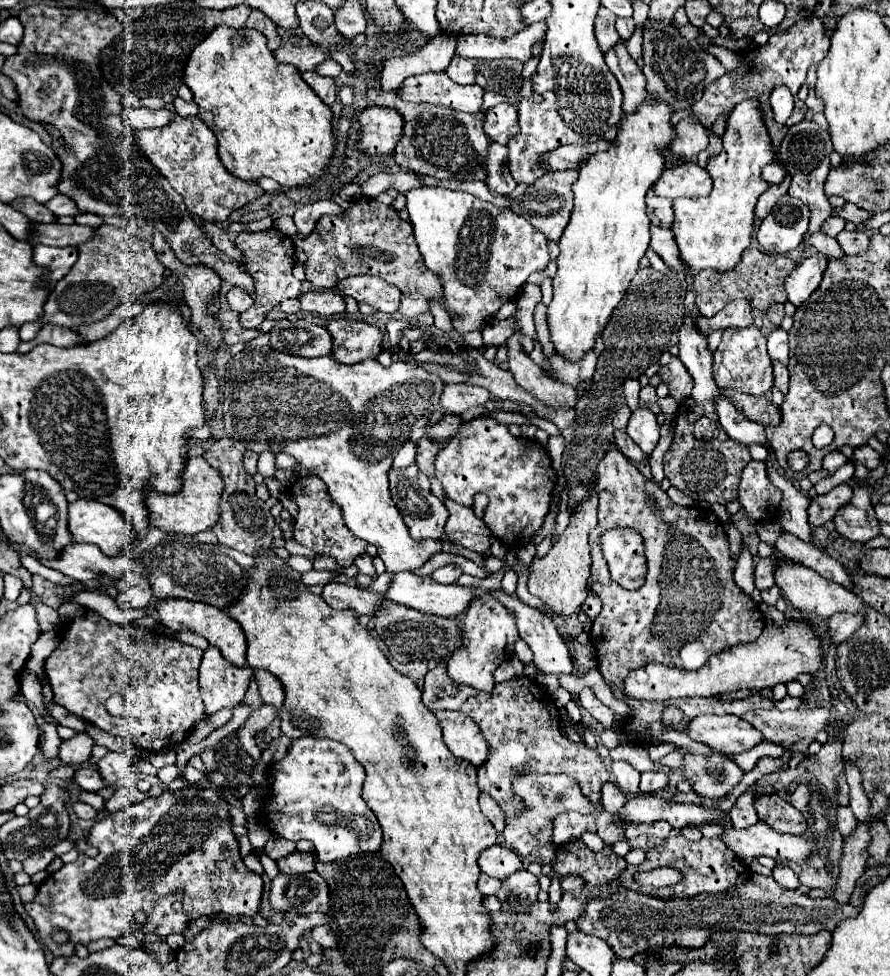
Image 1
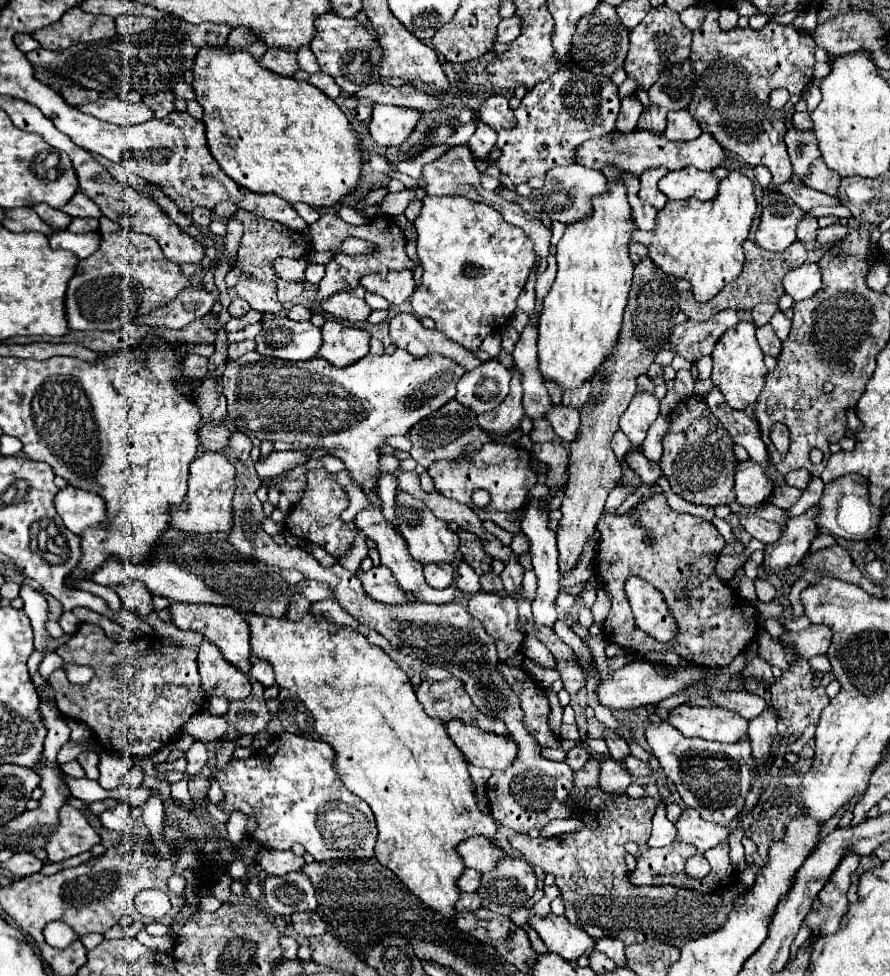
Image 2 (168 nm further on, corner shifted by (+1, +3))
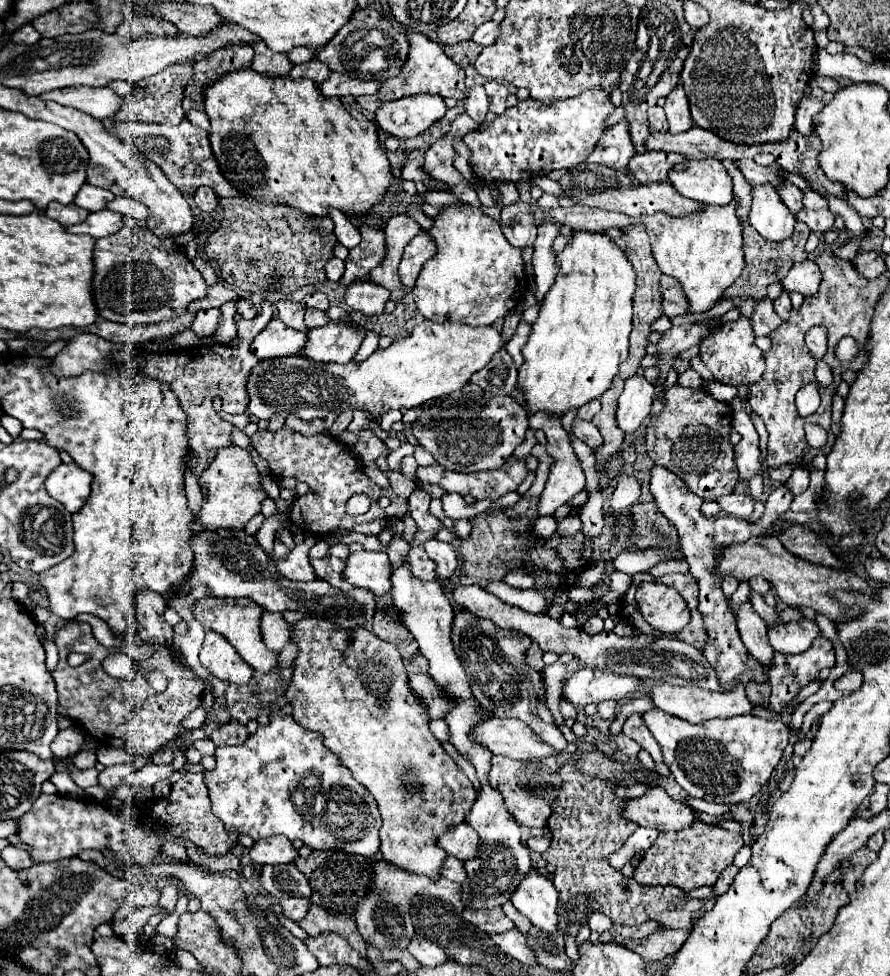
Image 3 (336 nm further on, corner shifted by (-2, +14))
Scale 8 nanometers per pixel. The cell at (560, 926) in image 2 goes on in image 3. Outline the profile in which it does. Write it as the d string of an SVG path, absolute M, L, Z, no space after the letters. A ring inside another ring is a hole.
M533 868L513 892L511 904L539 930L561 934L557 928L557 898L559 896L553 882Z

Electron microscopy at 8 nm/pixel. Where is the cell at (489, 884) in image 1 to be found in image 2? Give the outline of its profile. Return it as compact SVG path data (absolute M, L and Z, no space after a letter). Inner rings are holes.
M464 869L462 877L458 879L458 885L460 885L462 891L468 891L468 893L476 891L480 887L480 871L476 871L476 869Z

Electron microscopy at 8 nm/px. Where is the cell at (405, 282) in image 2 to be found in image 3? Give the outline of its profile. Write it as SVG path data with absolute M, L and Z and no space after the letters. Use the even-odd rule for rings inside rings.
M421 232L417 234L405 248L403 252L403 258L401 258L401 264L399 264L399 278L403 282L403 286L411 288L423 268L423 264L435 256L435 240Z

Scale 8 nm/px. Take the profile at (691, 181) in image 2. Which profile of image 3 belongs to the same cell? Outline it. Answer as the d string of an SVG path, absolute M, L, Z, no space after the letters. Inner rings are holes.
M705 158L705 160L689 160L685 166L679 166L669 172L669 180L673 182L675 190L683 194L685 198L691 198L699 204L717 204L725 206L733 200L733 182L723 164L717 158Z

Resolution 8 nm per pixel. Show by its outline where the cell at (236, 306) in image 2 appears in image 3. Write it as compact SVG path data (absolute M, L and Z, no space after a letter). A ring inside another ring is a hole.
M239 300L239 304L237 304L237 312L239 312L239 316L241 318L245 318L245 320L251 320L251 318L255 318L257 316L257 310L255 310L255 306L249 302L249 300Z

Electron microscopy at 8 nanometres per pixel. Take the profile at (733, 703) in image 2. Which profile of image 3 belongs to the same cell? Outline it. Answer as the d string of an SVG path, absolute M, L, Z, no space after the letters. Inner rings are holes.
M461 586L461 590L459 588L453 590L453 602L479 618L493 620L499 628L525 632L541 646L543 652L555 652L555 654L571 652L575 658L579 658L589 668L609 670L615 674L629 674L629 676L637 676L637 678L649 678L655 682L663 680L671 686L697 684L699 688L723 692L711 664L707 664L705 656L701 656L701 652L695 650L687 642L673 640L673 638L657 638L657 636L647 636L647 634L625 638L625 636L617 636L615 632L607 632L607 630L591 636L591 634L583 632L581 628L563 628L559 624L559 620L553 620L547 614L529 614L517 606L509 606L479 586Z

